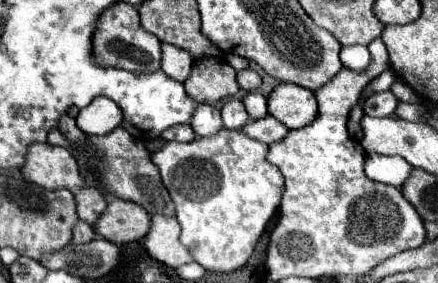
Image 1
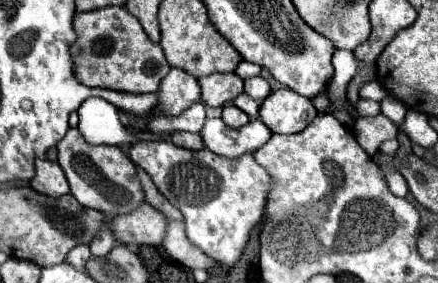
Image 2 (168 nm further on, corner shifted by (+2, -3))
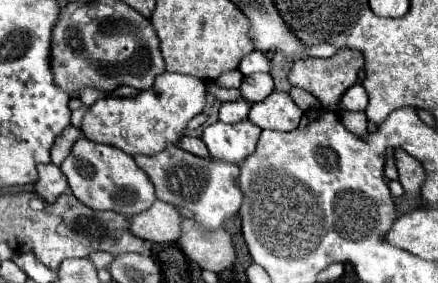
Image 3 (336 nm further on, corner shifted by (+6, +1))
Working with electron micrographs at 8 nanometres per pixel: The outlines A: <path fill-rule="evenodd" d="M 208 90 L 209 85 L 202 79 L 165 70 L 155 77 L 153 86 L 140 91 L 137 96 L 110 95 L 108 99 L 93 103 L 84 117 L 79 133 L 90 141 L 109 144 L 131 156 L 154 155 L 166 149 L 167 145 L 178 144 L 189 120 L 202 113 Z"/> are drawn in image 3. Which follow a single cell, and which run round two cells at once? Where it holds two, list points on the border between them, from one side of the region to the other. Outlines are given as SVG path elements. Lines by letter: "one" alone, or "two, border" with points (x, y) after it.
A: one

